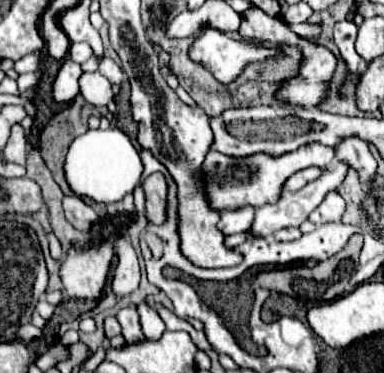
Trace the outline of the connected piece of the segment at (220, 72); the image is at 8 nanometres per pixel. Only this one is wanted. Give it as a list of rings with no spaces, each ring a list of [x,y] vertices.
[[[214,27],[202,29],[200,35],[194,39],[194,43],[190,45],[190,59],[194,63],[200,63],[206,71],[210,71],[214,75],[214,79],[218,79],[222,85],[234,83],[250,63],[262,63],[268,59],[278,59],[282,55],[284,55],[282,47],[262,45],[262,43],[256,43],[250,39],[232,39],[224,31],[214,29]]]

